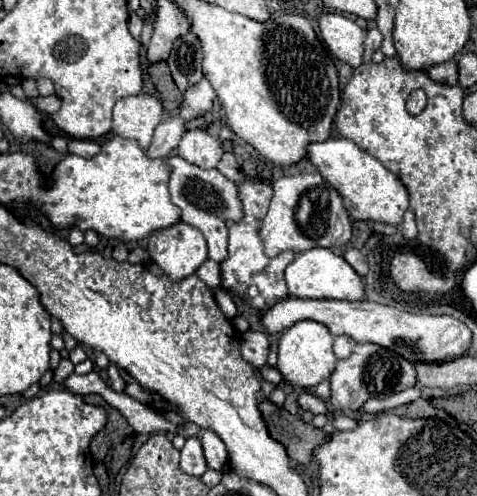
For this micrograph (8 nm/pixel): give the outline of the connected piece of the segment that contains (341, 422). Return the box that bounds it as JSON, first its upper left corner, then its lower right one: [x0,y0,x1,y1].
[333,414,357,430]

